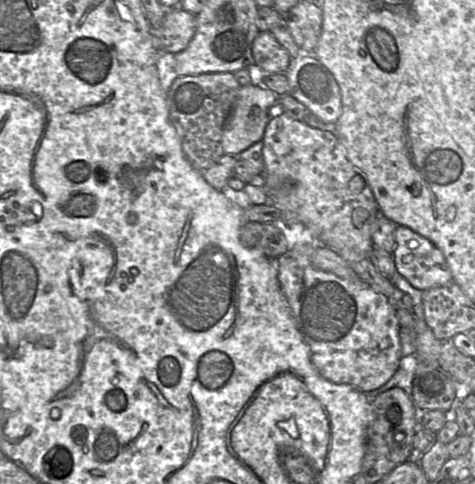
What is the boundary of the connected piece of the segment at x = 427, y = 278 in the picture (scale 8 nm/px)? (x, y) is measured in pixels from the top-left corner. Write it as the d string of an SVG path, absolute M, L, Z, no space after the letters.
M396 226L392 252L396 271L423 291L453 281L443 253L427 238L406 226Z

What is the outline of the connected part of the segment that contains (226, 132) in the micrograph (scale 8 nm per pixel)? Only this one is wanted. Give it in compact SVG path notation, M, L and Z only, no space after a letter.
M255 84L241 86L224 124L222 147L224 154L237 156L263 139L270 118L278 110L278 96L270 89Z

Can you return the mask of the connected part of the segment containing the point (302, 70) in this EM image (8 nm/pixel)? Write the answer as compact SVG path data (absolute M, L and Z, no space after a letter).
M301 52L292 58L286 71L289 83L288 93L305 105L322 122L335 125L342 110L341 92L331 72L312 53Z

